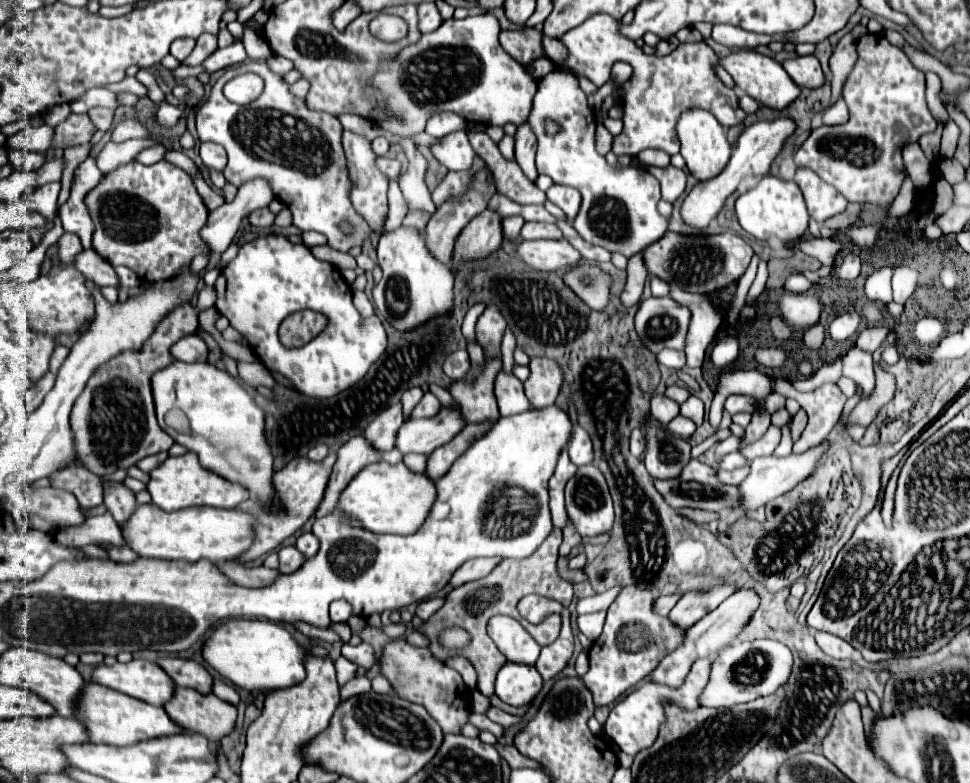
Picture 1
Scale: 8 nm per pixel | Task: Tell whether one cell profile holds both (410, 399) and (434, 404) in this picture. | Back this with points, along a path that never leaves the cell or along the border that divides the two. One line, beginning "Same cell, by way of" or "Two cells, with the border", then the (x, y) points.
Two cells, with the border (409, 417), (415, 406), (421, 401), (424, 393)

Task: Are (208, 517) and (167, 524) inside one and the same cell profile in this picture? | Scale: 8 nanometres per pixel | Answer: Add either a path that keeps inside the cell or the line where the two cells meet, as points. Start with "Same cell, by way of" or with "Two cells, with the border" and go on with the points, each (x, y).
Same cell, by way of (188, 519)

